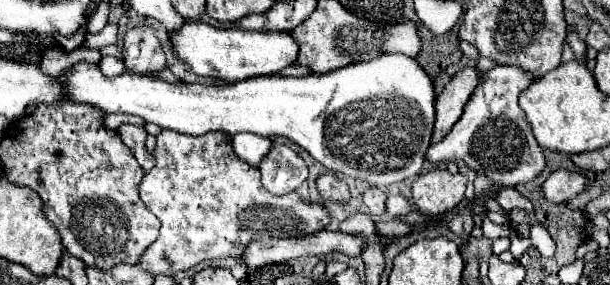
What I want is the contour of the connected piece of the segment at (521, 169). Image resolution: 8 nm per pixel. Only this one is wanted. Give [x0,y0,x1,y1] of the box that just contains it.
[426,66,544,186]

